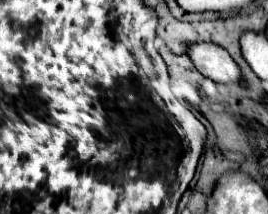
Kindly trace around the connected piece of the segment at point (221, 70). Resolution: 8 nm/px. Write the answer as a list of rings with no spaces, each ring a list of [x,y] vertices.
[[[199,40],[187,44],[185,54],[191,58],[193,66],[207,78],[219,84],[231,84],[239,80],[239,66],[231,60],[231,56],[213,42]]]

